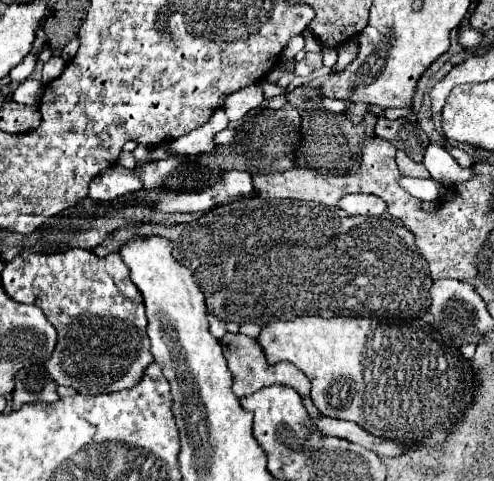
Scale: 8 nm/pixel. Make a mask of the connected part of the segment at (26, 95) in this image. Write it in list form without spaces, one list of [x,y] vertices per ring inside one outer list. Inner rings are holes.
[[[28,78],[28,80],[24,80],[24,82],[16,88],[16,92],[14,92],[12,98],[14,98],[18,104],[38,104],[40,98],[42,98],[42,94],[44,94],[44,84]]]

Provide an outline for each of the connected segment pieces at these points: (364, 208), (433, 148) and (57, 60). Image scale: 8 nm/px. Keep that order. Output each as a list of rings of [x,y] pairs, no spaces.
[[[350,194],[350,196],[344,196],[336,206],[346,210],[348,214],[380,216],[386,212],[384,200],[380,196],[372,196],[372,194]]]
[[[430,144],[424,156],[424,166],[430,176],[442,186],[456,186],[466,180],[472,180],[474,170],[462,170],[458,162],[438,144]]]
[[[52,56],[52,58],[44,64],[42,82],[44,82],[44,84],[50,84],[52,80],[56,80],[56,78],[64,72],[64,66],[66,66],[66,62],[64,62],[60,56]]]

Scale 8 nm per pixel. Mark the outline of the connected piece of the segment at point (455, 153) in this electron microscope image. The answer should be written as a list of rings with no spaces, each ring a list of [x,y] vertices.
[[[447,146],[445,149],[453,157],[455,157],[457,161],[459,161],[459,165],[462,166],[462,168],[468,168],[468,166],[472,166],[472,164],[474,164],[474,160],[472,160],[472,158],[470,158],[470,156],[468,156],[468,153],[465,151],[452,146]]]

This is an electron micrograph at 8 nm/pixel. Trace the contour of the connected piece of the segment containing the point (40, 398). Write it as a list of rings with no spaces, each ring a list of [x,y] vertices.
[[[28,366],[16,374],[16,388],[12,392],[12,408],[20,410],[24,404],[46,402],[52,404],[58,400],[56,386],[48,376],[44,366]]]

